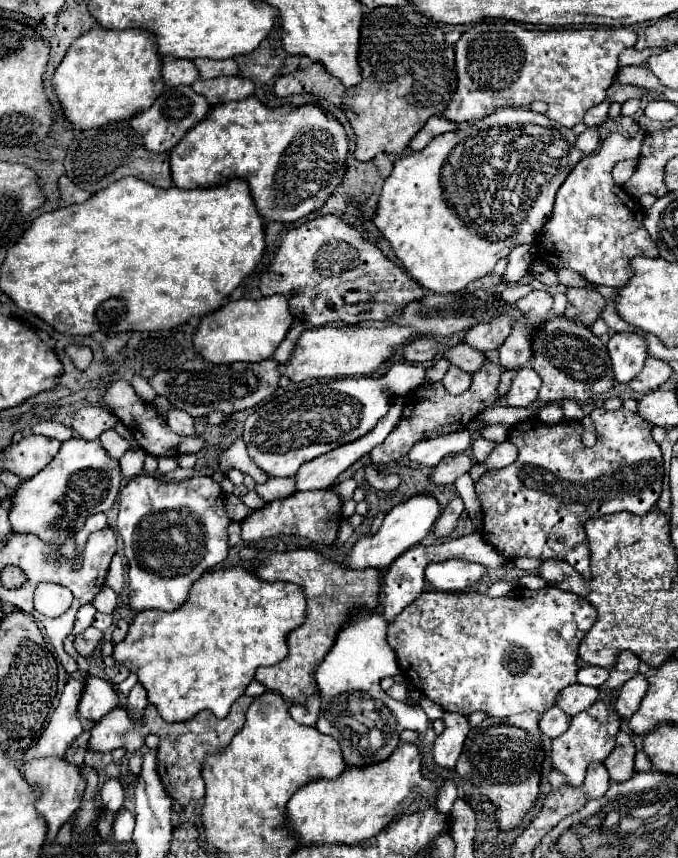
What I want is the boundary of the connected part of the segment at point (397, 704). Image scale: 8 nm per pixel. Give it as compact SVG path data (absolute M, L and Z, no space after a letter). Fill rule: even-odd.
M363 611L347 623L319 665L315 679L321 693L321 717L317 729L339 741L347 765L367 765L387 759L399 745L399 733L411 725L427 725L421 707L391 699L379 685L383 677L399 673L395 651L387 643L387 621L377 611ZM357 725L367 725L369 735L359 735Z

